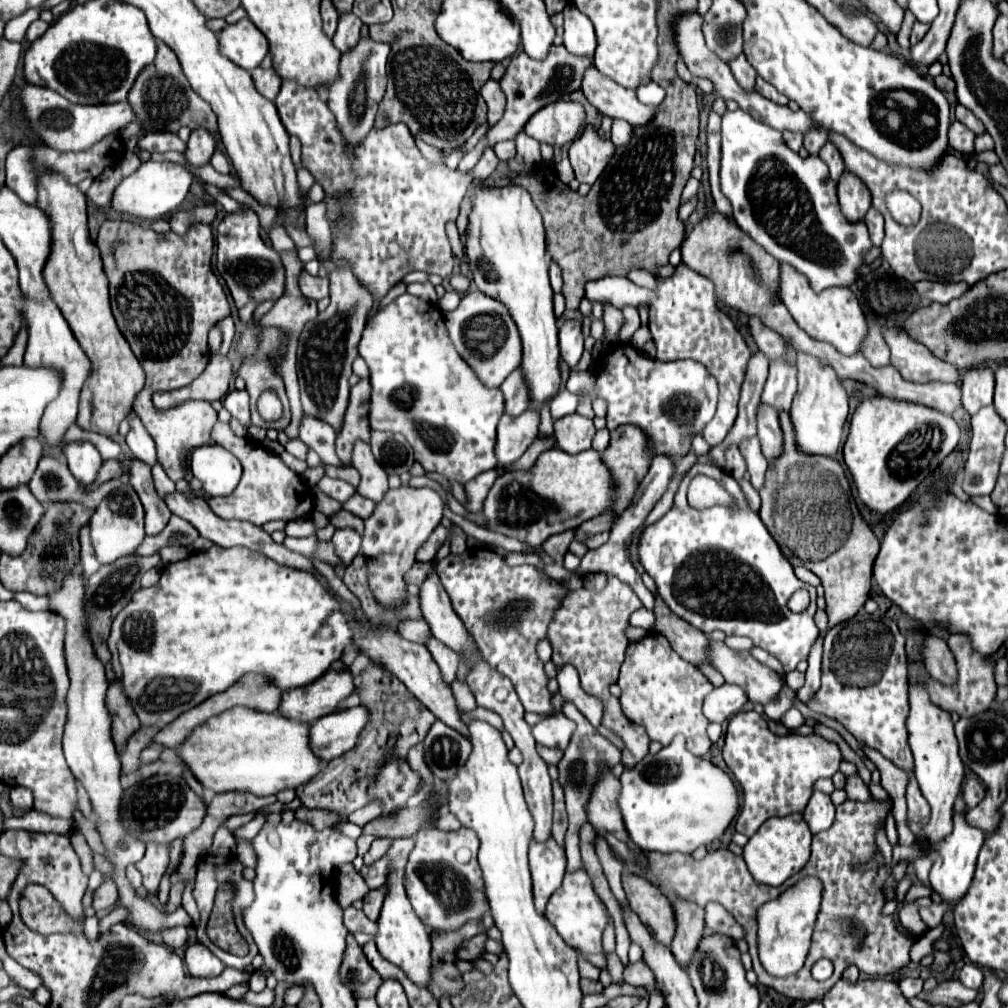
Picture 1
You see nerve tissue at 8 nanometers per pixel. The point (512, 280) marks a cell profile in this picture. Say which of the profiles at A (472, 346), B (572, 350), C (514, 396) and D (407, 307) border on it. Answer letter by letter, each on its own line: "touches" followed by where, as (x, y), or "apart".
A: touches (511, 317)
B: touches (557, 341)
C: touches (527, 385)
D: apart

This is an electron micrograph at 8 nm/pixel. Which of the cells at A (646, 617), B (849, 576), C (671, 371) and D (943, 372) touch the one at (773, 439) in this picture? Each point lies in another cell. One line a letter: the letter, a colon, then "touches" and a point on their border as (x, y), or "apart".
A: apart
B: touches (782, 436)
C: apart
D: apart

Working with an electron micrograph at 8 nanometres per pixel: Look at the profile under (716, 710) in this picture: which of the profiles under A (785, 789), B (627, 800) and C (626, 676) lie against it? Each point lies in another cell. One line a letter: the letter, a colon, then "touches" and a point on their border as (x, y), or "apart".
A: touches (732, 717)
B: apart
C: touches (702, 707)

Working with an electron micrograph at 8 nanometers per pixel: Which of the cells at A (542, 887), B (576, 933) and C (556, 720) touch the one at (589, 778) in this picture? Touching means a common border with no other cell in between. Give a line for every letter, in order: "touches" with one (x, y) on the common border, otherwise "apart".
A: touches (566, 860)
B: touches (574, 870)
C: touches (575, 728)

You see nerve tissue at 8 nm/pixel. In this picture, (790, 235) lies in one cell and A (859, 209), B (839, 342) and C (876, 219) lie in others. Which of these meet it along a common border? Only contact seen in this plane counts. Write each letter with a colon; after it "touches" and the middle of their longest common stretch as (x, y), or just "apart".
A: touches (841, 208)
B: touches (808, 279)
C: touches (868, 232)

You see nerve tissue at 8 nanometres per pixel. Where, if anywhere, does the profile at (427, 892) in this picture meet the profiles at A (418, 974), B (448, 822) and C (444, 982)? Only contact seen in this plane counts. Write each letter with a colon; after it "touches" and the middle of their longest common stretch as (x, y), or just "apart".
A: touches (411, 904)
B: touches (446, 830)
C: touches (456, 929)

